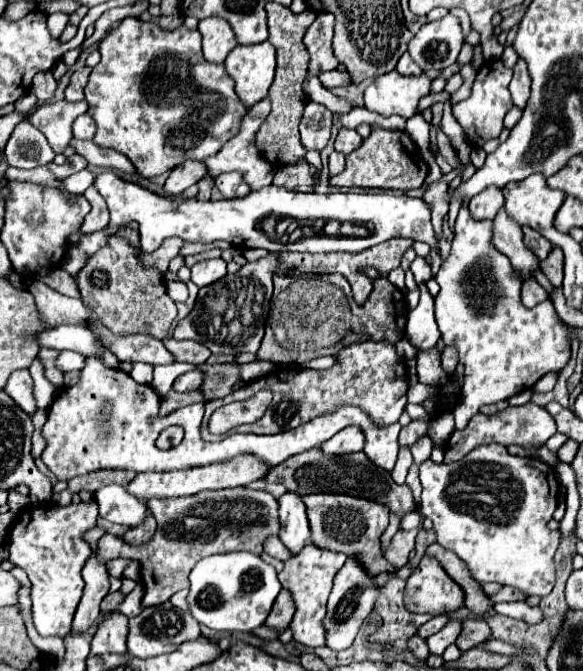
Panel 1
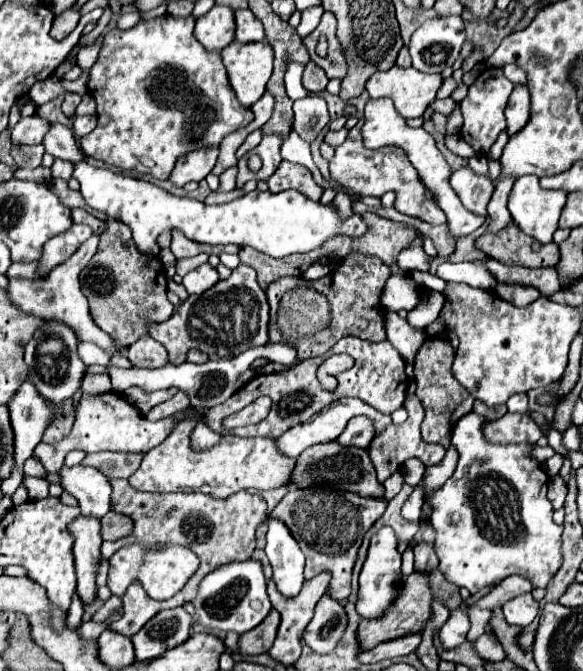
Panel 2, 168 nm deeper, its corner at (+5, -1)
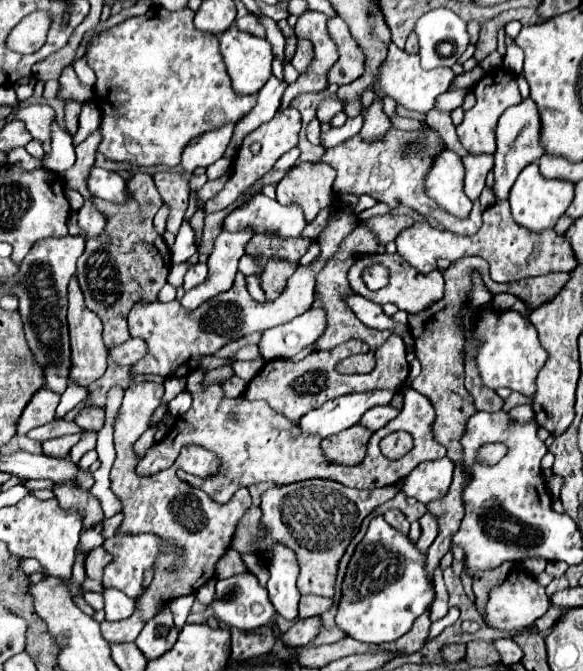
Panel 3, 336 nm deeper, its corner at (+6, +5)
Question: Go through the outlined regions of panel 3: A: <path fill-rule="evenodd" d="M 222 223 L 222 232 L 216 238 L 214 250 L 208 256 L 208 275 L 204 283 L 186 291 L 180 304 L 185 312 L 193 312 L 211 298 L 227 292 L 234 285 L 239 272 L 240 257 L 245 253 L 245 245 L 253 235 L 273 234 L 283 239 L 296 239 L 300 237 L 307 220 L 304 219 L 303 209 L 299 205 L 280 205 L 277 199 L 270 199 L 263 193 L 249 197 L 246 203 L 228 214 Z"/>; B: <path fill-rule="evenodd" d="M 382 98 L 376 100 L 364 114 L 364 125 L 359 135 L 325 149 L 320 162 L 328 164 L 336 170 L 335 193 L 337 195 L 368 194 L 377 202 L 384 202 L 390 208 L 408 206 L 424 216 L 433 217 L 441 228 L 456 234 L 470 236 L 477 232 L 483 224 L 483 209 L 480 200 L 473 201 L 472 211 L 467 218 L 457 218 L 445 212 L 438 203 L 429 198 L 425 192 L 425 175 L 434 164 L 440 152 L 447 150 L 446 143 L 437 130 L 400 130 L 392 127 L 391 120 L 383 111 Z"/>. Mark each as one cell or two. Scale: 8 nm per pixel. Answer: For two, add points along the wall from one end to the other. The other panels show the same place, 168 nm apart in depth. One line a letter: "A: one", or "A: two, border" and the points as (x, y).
A: two, border (222, 230), (238, 231), (250, 229), (254, 233)
B: two, border (391, 127), (374, 141), (369, 142), (359, 135)

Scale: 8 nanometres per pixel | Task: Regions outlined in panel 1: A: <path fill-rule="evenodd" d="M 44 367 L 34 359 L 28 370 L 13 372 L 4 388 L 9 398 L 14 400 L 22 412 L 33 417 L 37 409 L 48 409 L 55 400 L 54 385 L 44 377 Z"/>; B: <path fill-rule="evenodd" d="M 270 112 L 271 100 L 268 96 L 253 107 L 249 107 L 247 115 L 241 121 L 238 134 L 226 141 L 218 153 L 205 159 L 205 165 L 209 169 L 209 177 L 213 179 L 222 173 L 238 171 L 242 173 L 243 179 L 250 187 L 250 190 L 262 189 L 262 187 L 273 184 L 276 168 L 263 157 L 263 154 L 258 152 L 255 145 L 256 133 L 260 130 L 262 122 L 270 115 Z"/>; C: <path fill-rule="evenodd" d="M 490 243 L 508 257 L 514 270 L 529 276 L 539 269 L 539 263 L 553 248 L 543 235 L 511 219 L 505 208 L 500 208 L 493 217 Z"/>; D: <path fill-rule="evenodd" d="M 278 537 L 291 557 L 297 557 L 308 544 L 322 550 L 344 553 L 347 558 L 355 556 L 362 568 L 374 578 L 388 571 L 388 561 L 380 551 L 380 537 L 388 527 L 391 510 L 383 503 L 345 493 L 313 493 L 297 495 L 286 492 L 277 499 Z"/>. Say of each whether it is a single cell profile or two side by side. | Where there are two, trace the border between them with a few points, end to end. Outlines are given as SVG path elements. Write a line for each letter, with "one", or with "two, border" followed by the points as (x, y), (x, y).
A: two, border (28, 370), (33, 382), (31, 393), (38, 408)
B: one
C: two, border (521, 226), (523, 244), (540, 261)
D: two, border (301, 496), (302, 504), (305, 507), (311, 543)

